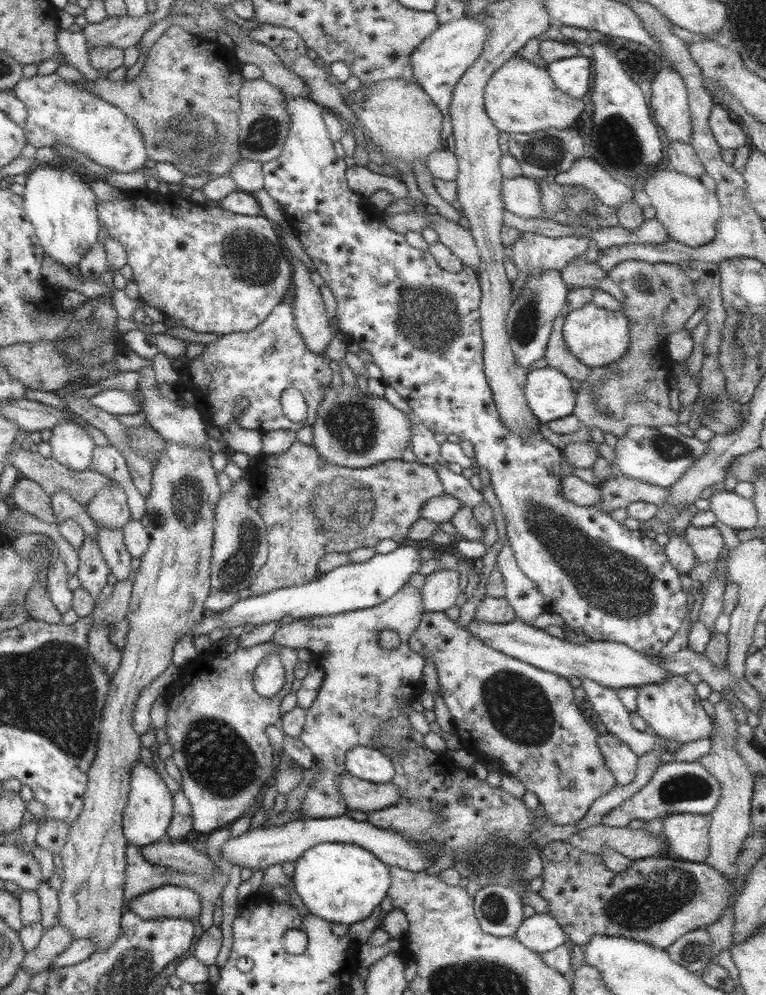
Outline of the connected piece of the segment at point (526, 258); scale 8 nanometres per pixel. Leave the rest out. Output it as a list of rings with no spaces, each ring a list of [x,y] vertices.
[[[538,234],[521,235],[519,241],[511,245],[510,260],[516,267],[517,277],[511,284],[513,297],[520,290],[522,280],[528,275],[529,269],[561,270],[573,259],[585,256],[590,246],[587,238],[546,238]]]

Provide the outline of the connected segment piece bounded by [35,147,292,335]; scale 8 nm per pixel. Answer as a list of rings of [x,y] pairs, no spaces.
[[[51,147],[39,148],[35,159],[51,166],[74,166],[89,179],[102,180],[111,187],[128,191],[122,199],[98,205],[101,224],[105,226],[107,238],[115,238],[128,253],[128,265],[138,288],[139,303],[153,316],[170,316],[193,332],[210,332],[217,335],[246,332],[261,325],[277,306],[289,288],[291,268],[283,258],[279,240],[271,222],[259,215],[235,214],[221,206],[208,207],[190,199],[185,203],[177,196],[160,195],[145,188],[145,176],[140,170],[133,173],[111,173],[107,177],[89,173],[81,163],[59,156]]]

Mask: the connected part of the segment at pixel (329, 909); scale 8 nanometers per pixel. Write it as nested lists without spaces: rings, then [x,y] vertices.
[[[322,842],[301,854],[293,864],[295,894],[309,914],[327,922],[351,925],[367,918],[390,888],[387,865],[365,847],[343,842]]]

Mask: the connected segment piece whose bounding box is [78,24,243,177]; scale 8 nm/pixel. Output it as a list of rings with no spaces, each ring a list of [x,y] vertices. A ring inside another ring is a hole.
[[[177,24],[169,25],[162,33],[161,36],[153,43],[153,46],[148,48],[146,59],[144,60],[141,70],[137,73],[134,80],[126,80],[125,78],[120,81],[109,80],[103,77],[99,80],[87,81],[84,78],[78,80],[78,86],[85,86],[87,90],[94,92],[97,96],[100,96],[105,102],[109,102],[117,107],[131,118],[134,122],[135,128],[141,132],[143,136],[143,144],[145,146],[145,152],[147,159],[153,160],[155,163],[167,162],[171,164],[175,169],[179,170],[184,176],[214,176],[219,177],[226,175],[230,172],[231,168],[238,164],[239,155],[237,155],[237,140],[239,140],[239,126],[237,126],[237,118],[239,114],[239,100],[238,90],[242,75],[238,69],[239,63],[234,58],[235,51],[233,49],[227,49],[221,47],[215,40],[206,40],[202,36],[189,34],[183,30],[181,26]]]

